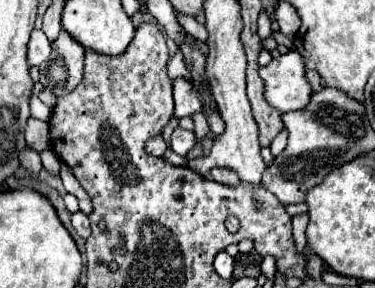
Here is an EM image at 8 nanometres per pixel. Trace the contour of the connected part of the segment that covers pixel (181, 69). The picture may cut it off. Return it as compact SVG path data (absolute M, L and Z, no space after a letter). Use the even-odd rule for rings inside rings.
M178 52L178 58L170 58L170 62L168 62L168 76L170 76L170 78L184 76L184 78L192 80L192 78L190 78L190 74L188 74L188 68L186 68L184 58L182 58L182 54L180 54L180 52Z

